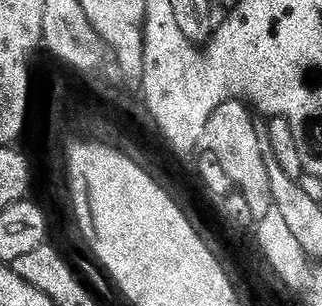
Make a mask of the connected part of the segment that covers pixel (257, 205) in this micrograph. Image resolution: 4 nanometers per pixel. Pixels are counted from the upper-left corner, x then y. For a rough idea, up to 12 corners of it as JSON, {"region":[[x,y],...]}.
{"region":[[245,102],[208,117],[202,143],[242,183],[250,211],[274,207],[260,128]]}

